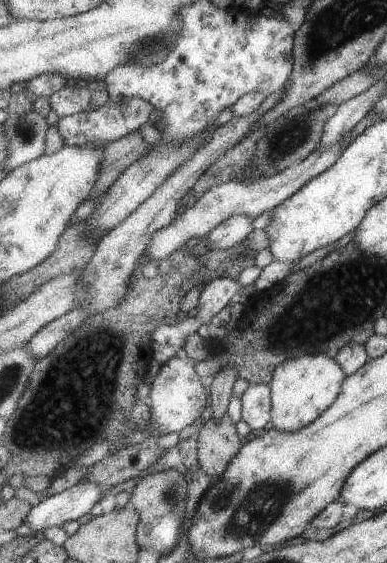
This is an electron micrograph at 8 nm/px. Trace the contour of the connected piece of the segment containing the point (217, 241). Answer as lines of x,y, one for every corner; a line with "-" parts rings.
236,214
226,222
219,224
206,235
206,242
210,246
209,250
227,250
240,244
242,240
246,240
254,230
252,229
253,220
254,218
248,218
244,214

